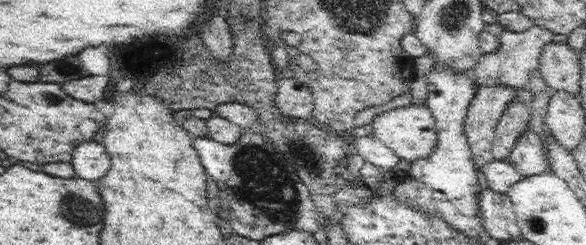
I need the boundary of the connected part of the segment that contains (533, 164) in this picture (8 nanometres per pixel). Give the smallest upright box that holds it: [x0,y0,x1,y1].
[510,126,548,176]

